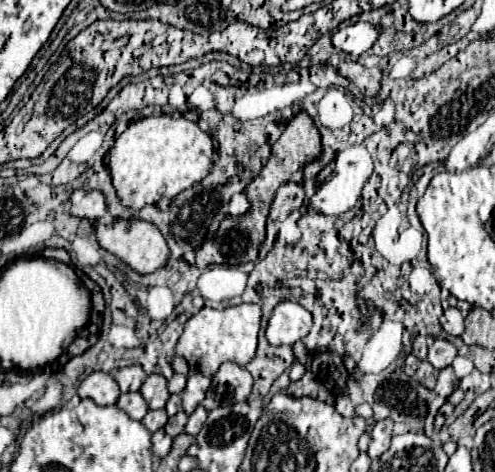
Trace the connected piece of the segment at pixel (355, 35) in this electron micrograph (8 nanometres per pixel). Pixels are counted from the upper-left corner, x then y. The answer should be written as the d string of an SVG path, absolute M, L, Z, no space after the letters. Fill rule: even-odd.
M355 23L355 25L339 29L335 33L333 35L333 45L337 49L343 49L343 51L359 57L361 53L365 53L373 47L377 37L379 37L377 27L371 27L369 23Z

